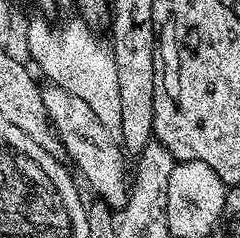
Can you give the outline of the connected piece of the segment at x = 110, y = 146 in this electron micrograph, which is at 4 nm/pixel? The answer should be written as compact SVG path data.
M54 84L44 85L42 91L47 119L63 146L63 154L71 157L70 165L87 177L98 201L116 212L122 210L129 193L129 164L123 160L125 151L116 135L111 134L101 120L97 120L96 114L89 109L89 104L85 104L85 100L81 100L81 96L73 96L73 92L65 92L65 88Z

